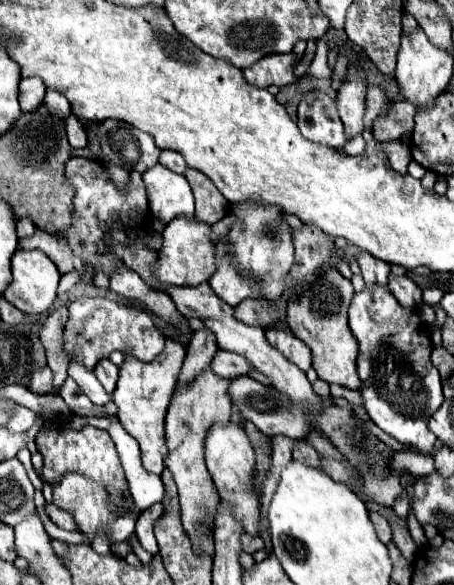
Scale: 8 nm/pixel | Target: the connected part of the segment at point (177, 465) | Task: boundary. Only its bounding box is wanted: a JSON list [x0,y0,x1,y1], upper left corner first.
[164,365,232,555]

